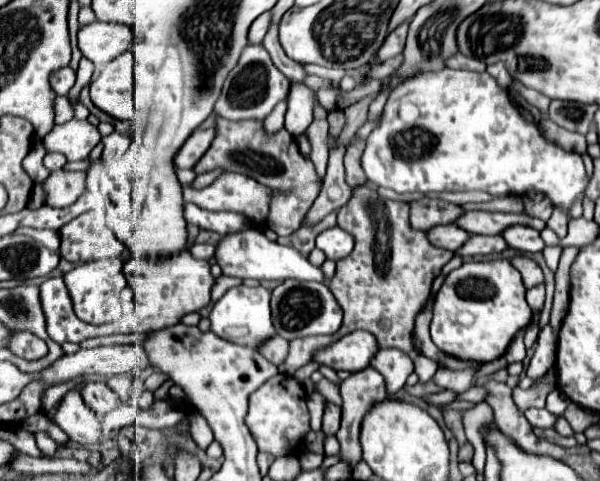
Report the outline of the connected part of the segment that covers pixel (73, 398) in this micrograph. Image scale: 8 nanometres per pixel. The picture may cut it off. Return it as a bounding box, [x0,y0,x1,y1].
[55,390,103,446]

